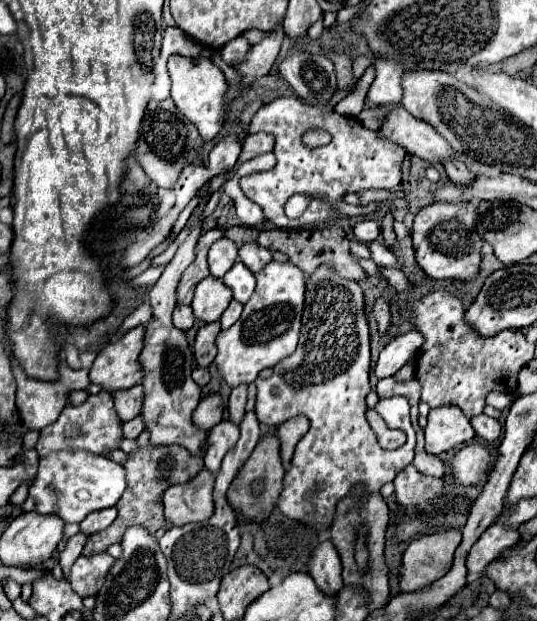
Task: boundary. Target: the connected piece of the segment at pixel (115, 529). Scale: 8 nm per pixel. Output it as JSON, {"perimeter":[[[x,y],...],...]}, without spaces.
{"perimeter":[[[145,429],[139,437],[139,453],[129,455],[125,461],[125,471],[127,471],[127,489],[119,503],[115,505],[119,515],[117,519],[101,533],[95,533],[87,539],[87,545],[83,549],[83,555],[95,555],[107,551],[109,545],[121,543],[125,531],[133,525],[141,525],[149,533],[155,533],[157,529],[169,529],[171,525],[167,523],[163,515],[163,491],[171,485],[185,483],[191,477],[195,477],[203,469],[203,455],[191,455],[185,447],[179,445],[151,445],[149,443],[149,431]]]}

